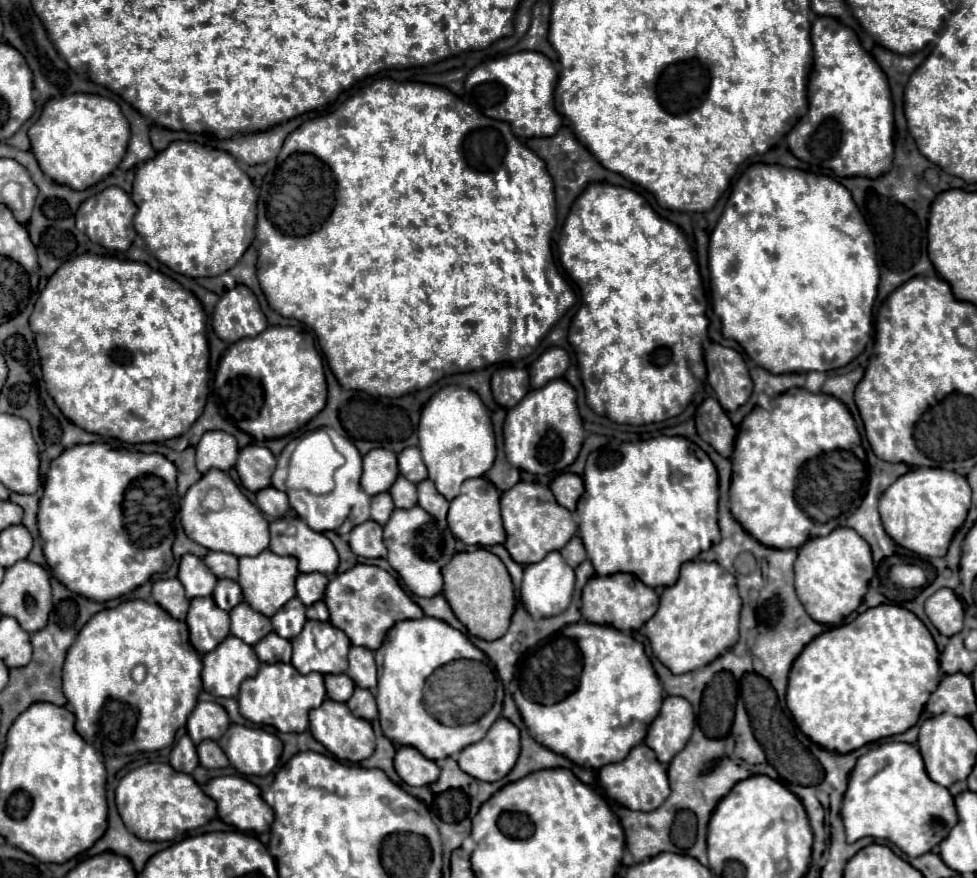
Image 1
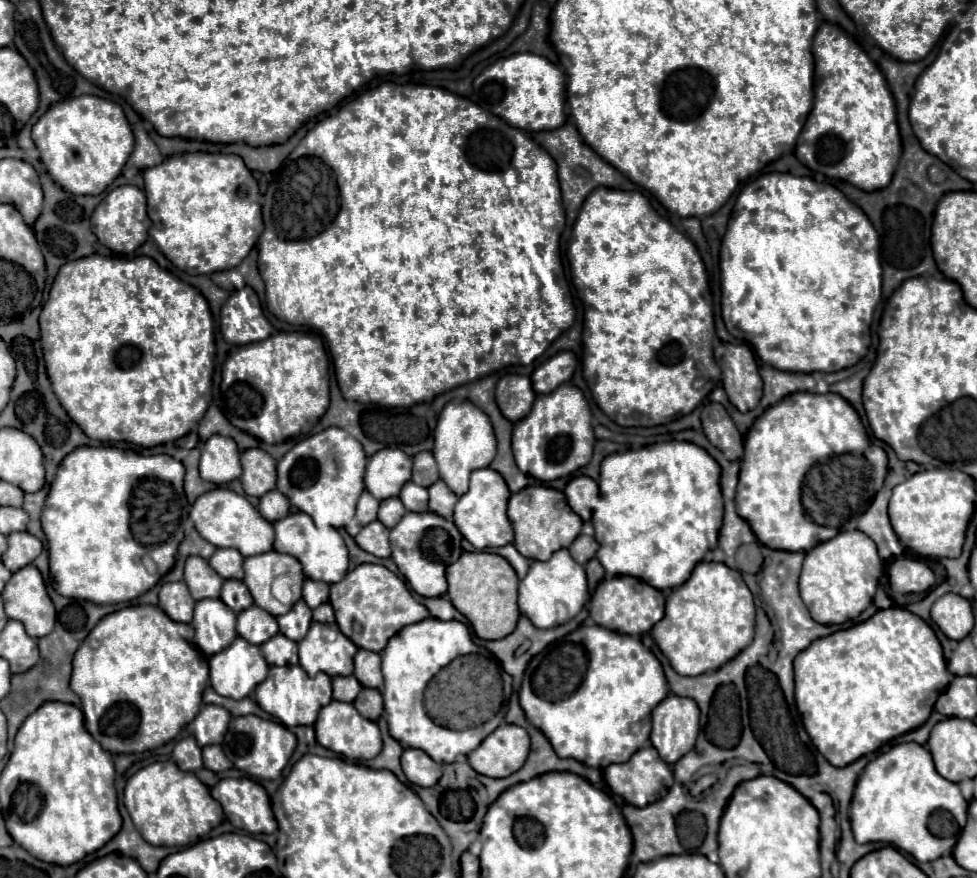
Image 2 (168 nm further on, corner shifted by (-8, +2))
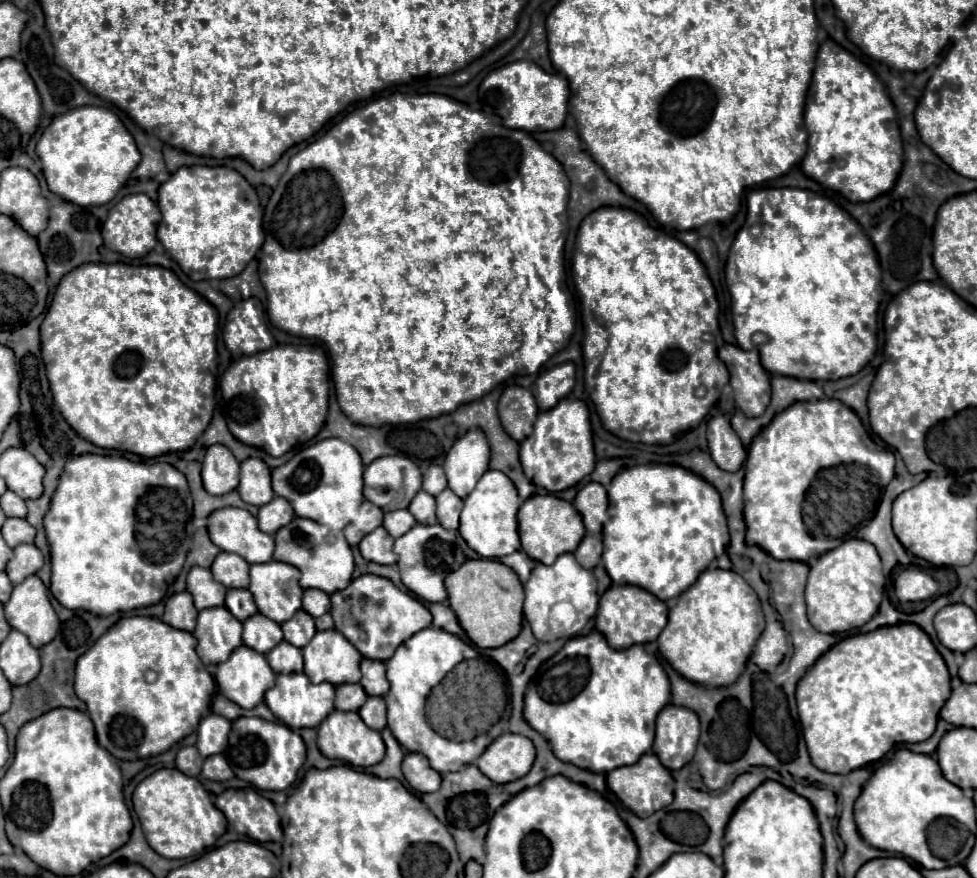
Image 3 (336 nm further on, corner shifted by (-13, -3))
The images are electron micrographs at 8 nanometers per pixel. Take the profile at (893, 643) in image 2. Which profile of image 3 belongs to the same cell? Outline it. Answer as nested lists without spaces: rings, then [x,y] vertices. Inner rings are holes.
[[[915,623],[879,627],[871,633],[851,635],[819,657],[797,685],[797,709],[803,737],[815,767],[847,775],[853,769],[879,761],[897,743],[919,743],[933,735],[939,709],[951,695],[951,677],[931,637]]]

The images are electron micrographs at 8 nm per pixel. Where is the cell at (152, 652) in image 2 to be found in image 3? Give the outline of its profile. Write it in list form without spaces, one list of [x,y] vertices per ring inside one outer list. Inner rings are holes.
[[[155,617],[119,619],[95,645],[77,659],[75,693],[87,705],[87,713],[95,725],[97,743],[117,759],[143,759],[159,755],[191,735],[203,711],[215,693],[215,681],[195,653],[195,637],[189,631],[173,629]],[[147,671],[155,671],[157,679],[149,681]]]

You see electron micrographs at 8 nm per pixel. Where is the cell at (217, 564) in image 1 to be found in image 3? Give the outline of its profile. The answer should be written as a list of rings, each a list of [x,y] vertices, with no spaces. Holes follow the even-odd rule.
[[[221,551],[211,565],[211,573],[227,589],[249,587],[249,563],[237,553]]]

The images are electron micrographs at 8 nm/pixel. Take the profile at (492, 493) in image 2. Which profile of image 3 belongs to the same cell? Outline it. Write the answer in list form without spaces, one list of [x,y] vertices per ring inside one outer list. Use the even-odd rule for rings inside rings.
[[[487,471],[471,495],[465,499],[463,511],[460,514],[459,533],[467,541],[467,545],[477,551],[481,557],[503,557],[517,551],[519,533],[517,533],[517,511],[521,499],[513,481],[501,471]]]

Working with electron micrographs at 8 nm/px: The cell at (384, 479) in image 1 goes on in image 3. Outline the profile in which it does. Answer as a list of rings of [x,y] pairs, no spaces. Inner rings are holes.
[[[379,457],[365,467],[363,495],[383,511],[405,509],[421,489],[421,471],[407,457]]]

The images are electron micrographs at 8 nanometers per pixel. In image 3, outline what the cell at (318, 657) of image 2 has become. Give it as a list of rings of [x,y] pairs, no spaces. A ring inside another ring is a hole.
[[[317,631],[301,651],[303,672],[311,683],[359,683],[361,653],[339,631]]]

